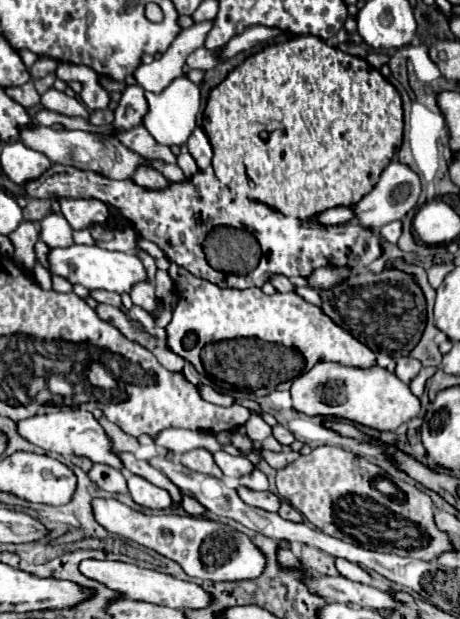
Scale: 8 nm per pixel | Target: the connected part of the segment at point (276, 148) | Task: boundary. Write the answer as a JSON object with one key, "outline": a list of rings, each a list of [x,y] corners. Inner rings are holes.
{"outline":[[[296,35],[254,53],[242,65],[232,69],[228,77],[210,91],[202,129],[208,135],[214,151],[214,171],[198,171],[178,185],[168,183],[166,189],[142,189],[132,179],[114,181],[94,171],[82,171],[68,165],[52,165],[40,179],[28,181],[24,185],[24,191],[30,197],[38,199],[74,197],[98,199],[106,205],[112,205],[124,219],[132,223],[134,231],[142,239],[156,243],[170,263],[176,263],[190,271],[194,277],[206,279],[218,287],[262,287],[274,275],[306,277],[308,273],[324,265],[350,265],[360,271],[370,261],[380,257],[380,239],[374,237],[370,229],[364,229],[360,225],[326,227],[310,221],[308,217],[316,217],[318,213],[332,207],[352,207],[366,193],[370,193],[380,173],[386,169],[386,165],[392,161],[394,153],[402,145],[402,125],[404,117],[400,95],[380,75],[378,69],[374,69],[366,59],[352,57],[338,47],[328,47],[314,35]],[[214,225],[234,225],[254,233],[254,237],[262,245],[262,261],[254,271],[238,277],[232,273],[214,271],[210,265],[206,265],[202,253],[202,237],[206,237],[206,229],[212,229]]]}

